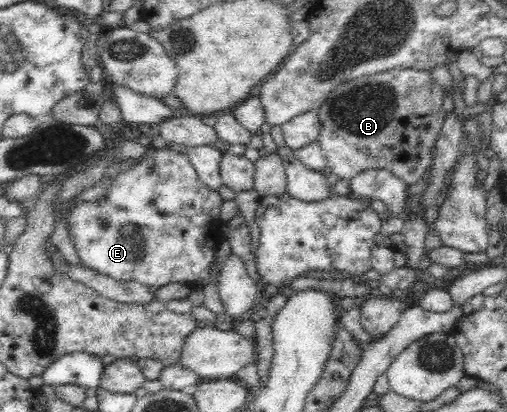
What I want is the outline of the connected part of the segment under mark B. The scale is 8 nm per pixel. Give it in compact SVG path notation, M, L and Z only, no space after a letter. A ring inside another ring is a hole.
M394 68L389 71L382 71L356 80L351 80L350 82L344 82L344 84L336 86L336 88L328 94L328 97L325 98L324 104L316 110L318 119L320 119L320 125L322 125L320 136L318 136L318 142L320 142L321 150L326 156L327 168L342 180L350 180L363 170L384 168L392 172L394 176L400 177L400 180L408 185L418 182L418 180L422 179L424 172L426 172L428 168L434 166L434 156L436 156L435 144L438 138L440 138L439 134L442 132L442 126L446 116L443 110L444 94L443 88L440 87L440 84L435 82L430 72L416 69Z

